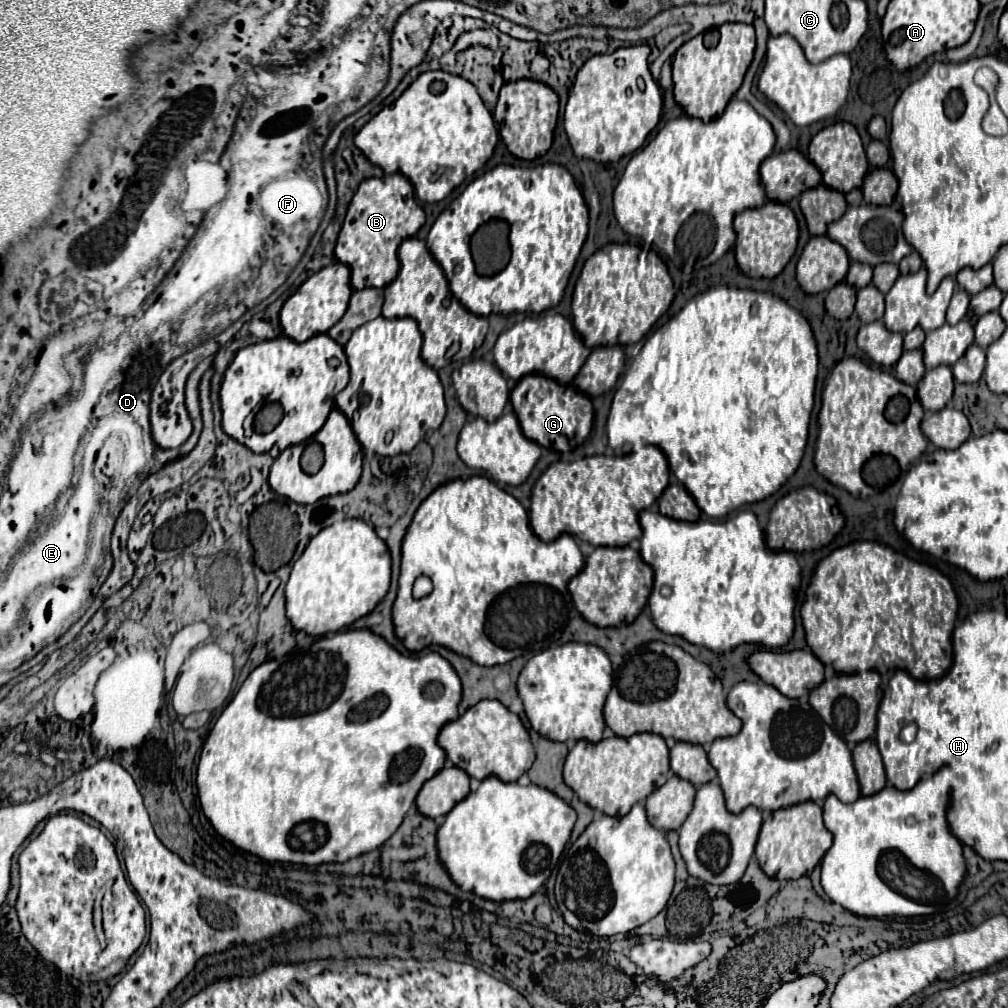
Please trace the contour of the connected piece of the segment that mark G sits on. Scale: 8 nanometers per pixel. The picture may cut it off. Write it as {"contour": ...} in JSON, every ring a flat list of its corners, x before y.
{"contour":[[525,375,511,391,511,403,525,437,539,443,541,447,565,453,575,447,581,447,591,433,593,425,591,399,577,391,575,387,561,385,551,377]]}

